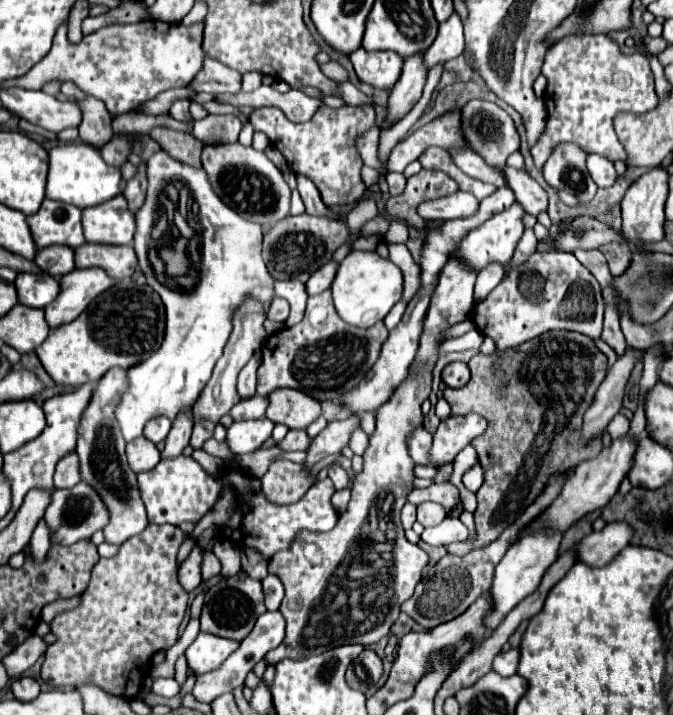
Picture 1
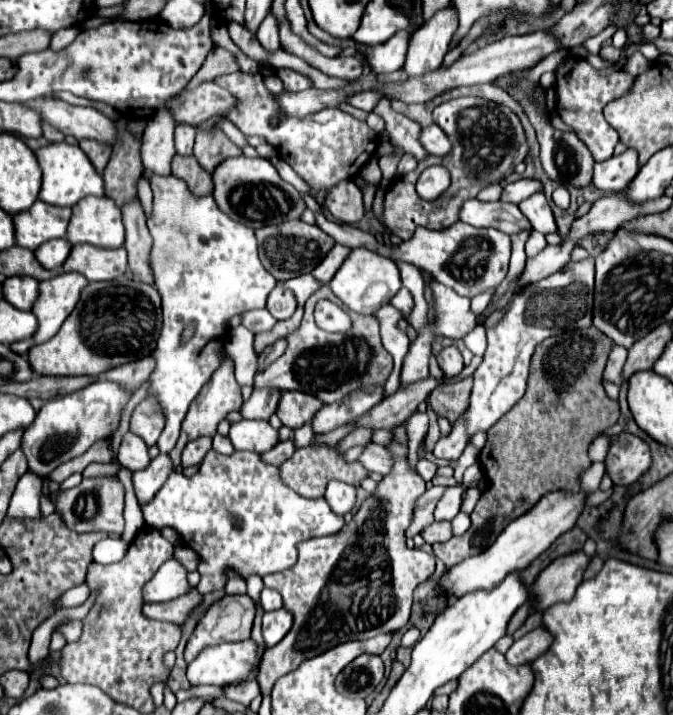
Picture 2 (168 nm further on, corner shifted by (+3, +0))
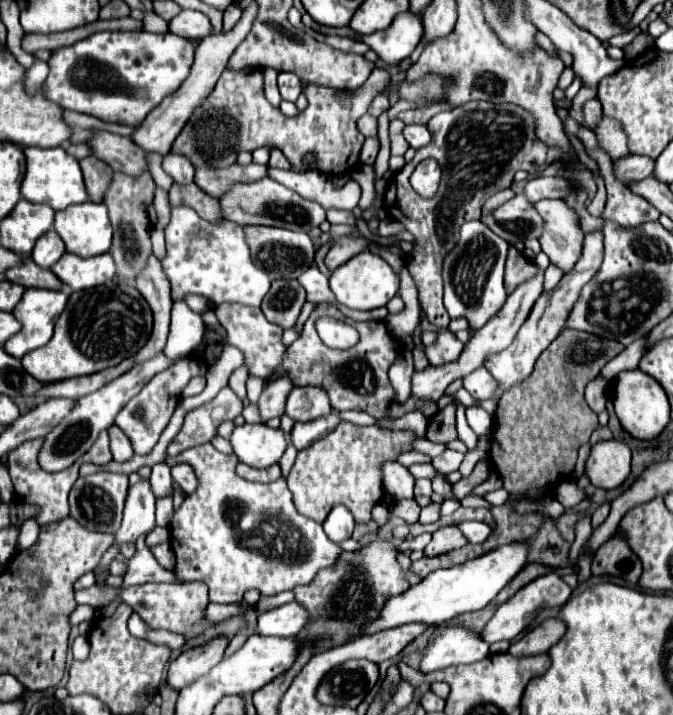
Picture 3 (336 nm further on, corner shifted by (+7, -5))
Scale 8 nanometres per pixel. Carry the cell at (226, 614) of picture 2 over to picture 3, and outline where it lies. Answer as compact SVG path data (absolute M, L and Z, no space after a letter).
M215 639L205 647L183 651L167 671L167 687L181 691L185 685L191 685L205 673L209 673L217 661L221 661L227 647L225 639Z

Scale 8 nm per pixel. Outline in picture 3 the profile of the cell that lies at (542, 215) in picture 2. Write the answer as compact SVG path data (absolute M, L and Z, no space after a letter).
M541 199L537 211L545 217L545 233L539 243L549 261L569 273L583 251L581 217L563 199Z

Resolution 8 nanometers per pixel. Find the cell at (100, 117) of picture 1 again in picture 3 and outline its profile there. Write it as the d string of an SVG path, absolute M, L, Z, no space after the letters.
M97 157L81 159L81 169L83 169L83 181L85 181L85 189L87 189L89 201L101 203L111 179L113 179L113 169L107 167Z

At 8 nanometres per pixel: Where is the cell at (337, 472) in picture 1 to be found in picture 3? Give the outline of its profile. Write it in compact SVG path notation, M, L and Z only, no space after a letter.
M335 505L335 509L329 513L329 517L323 523L327 537L333 543L341 543L341 541L349 539L353 533L353 527L355 527L353 515L343 505Z

